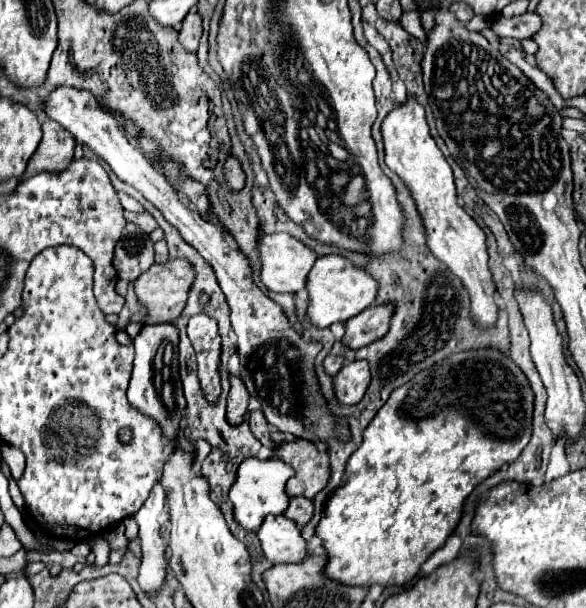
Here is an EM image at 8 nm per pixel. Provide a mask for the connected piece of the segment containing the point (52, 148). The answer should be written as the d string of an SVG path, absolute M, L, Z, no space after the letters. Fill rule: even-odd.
M44 118L42 132L44 132L44 136L42 136L32 160L28 162L28 168L22 176L22 180L28 180L40 172L62 172L64 168L68 168L68 164L74 158L76 140L66 128L60 128L58 122Z

